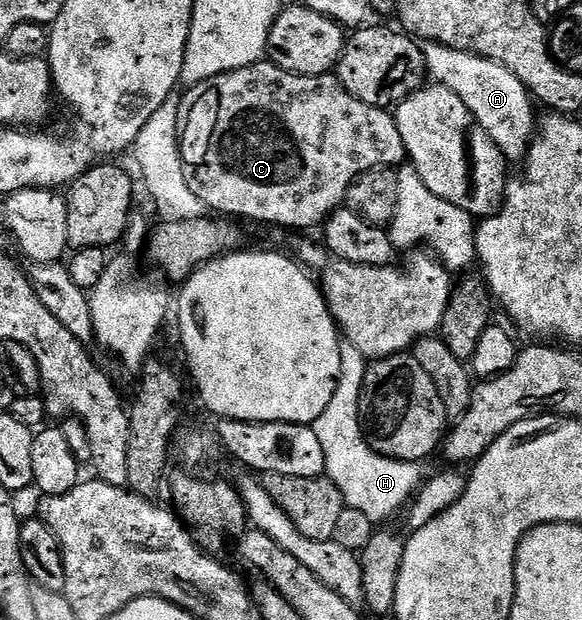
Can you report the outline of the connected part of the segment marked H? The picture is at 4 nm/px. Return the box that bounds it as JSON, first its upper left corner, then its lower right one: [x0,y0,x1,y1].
[312,349,424,525]

